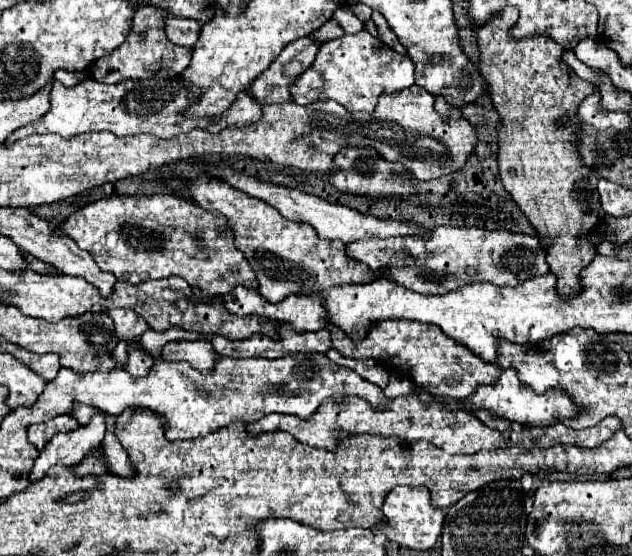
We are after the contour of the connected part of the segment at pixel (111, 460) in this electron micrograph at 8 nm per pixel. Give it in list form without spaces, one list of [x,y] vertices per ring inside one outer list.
[[[105,414],[105,424],[107,424],[107,432],[105,432],[105,440],[103,440],[103,456],[107,460],[107,468],[113,476],[119,478],[133,478],[135,476],[135,468],[133,462],[129,460],[125,448],[121,446],[121,442],[115,436],[115,416]]]

